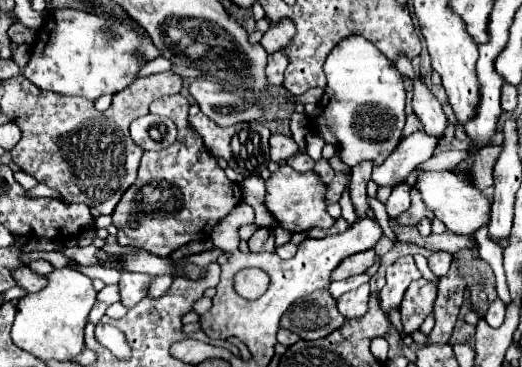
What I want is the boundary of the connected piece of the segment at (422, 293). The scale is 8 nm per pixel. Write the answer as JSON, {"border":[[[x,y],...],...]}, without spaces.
{"border":[[[421,278],[421,282],[413,282],[407,288],[407,294],[403,296],[401,310],[399,310],[405,334],[419,330],[423,320],[433,312],[437,288],[439,288],[439,278],[433,282],[427,282],[425,278]]]}

